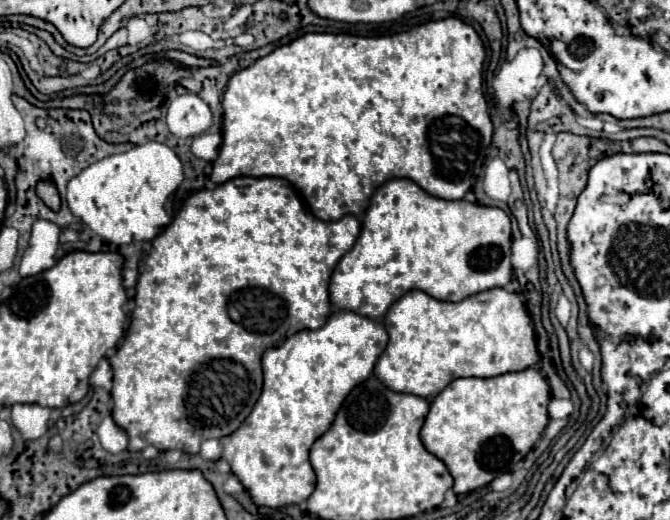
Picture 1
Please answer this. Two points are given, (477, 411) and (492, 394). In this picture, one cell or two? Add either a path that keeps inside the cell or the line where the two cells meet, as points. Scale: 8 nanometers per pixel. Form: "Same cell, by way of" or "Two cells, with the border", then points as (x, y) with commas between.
Same cell, by way of (491, 407)

